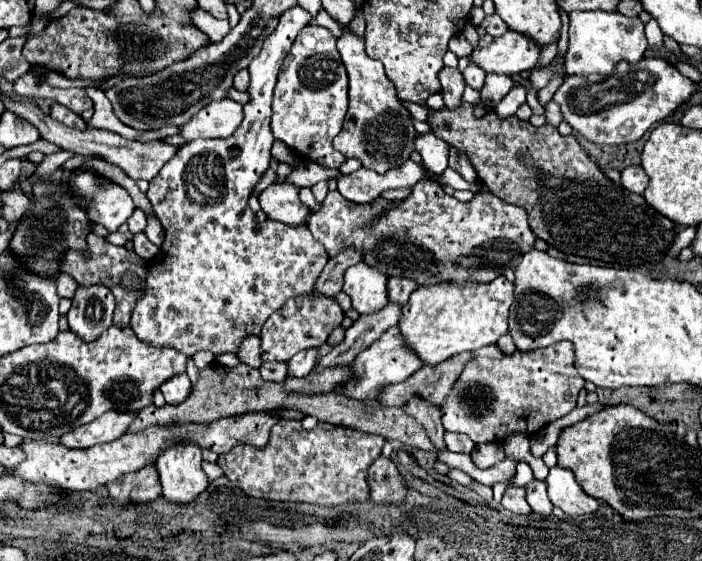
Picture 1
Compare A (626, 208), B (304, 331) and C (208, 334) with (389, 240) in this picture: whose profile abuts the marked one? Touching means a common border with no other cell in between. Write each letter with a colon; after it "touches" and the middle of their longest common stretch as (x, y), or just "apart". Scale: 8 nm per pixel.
A: touches (516, 205)
B: apart
C: touches (316, 239)

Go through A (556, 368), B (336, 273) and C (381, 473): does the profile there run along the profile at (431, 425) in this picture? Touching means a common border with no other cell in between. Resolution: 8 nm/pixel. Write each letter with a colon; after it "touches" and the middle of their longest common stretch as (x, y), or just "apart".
A: touches (441, 419)
B: apart
C: apart

